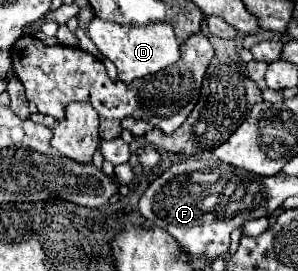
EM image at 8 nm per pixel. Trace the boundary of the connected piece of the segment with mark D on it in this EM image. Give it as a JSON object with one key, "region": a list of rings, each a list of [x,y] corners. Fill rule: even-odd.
{"region":[[[93,18],[89,28],[89,38],[99,48],[103,56],[107,56],[117,66],[117,76],[123,82],[133,82],[137,78],[155,74],[171,64],[175,64],[179,54],[179,40],[173,32],[173,26],[159,22],[159,24],[147,24],[147,26],[131,26],[131,24],[115,24],[101,18]]]}

